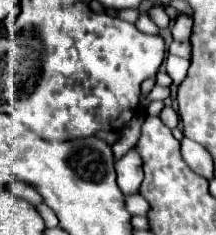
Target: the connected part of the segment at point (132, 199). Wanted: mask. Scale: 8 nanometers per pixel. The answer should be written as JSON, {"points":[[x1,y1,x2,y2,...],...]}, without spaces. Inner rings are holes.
{"points":[[129,195,129,197,125,197,125,203,127,203,127,211,131,215,143,215,143,217,147,217,147,213,151,209,151,205,141,195]]}

